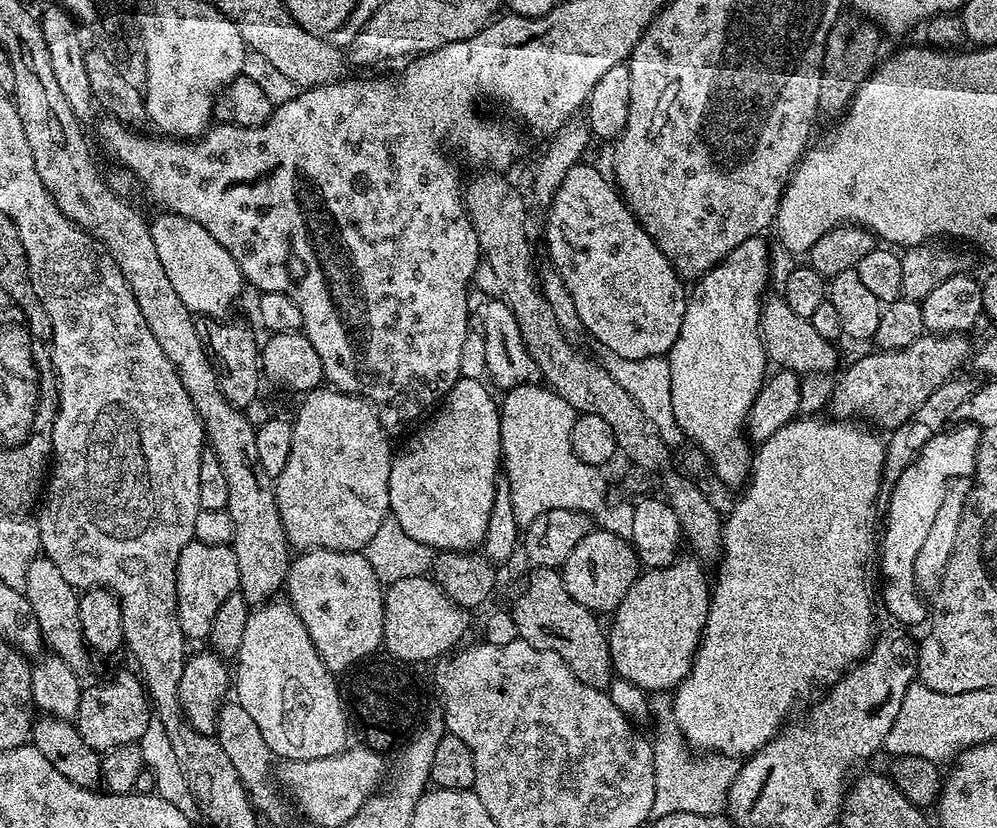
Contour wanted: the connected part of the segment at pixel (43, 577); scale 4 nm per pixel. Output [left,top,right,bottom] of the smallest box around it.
[22,554,90,673]

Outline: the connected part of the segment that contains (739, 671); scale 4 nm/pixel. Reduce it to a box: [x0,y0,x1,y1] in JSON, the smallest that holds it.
[672,418,884,758]

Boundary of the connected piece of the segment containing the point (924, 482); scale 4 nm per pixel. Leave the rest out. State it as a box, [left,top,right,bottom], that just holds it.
[878,422,981,620]

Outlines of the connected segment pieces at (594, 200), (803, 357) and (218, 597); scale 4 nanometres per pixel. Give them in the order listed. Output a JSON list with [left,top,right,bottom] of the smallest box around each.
[[544,162,686,358],[760,295,840,374],[176,538,239,641]]

